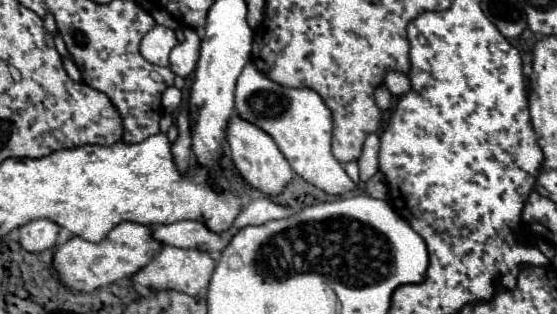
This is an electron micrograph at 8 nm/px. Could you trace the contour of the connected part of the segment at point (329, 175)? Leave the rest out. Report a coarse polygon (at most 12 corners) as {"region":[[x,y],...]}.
{"region":[[248,63],[236,111],[296,175],[330,195],[356,189],[332,155],[332,113],[308,87]]}

